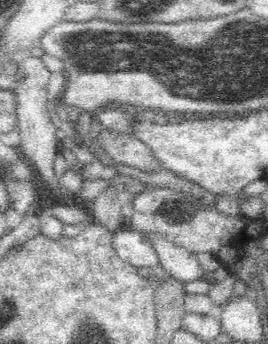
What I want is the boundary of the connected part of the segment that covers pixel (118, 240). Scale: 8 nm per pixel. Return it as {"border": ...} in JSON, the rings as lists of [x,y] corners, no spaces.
{"border":[[[121,228],[121,232],[113,236],[113,248],[121,260],[133,264],[141,272],[159,264],[159,254],[151,242],[127,228]]]}

